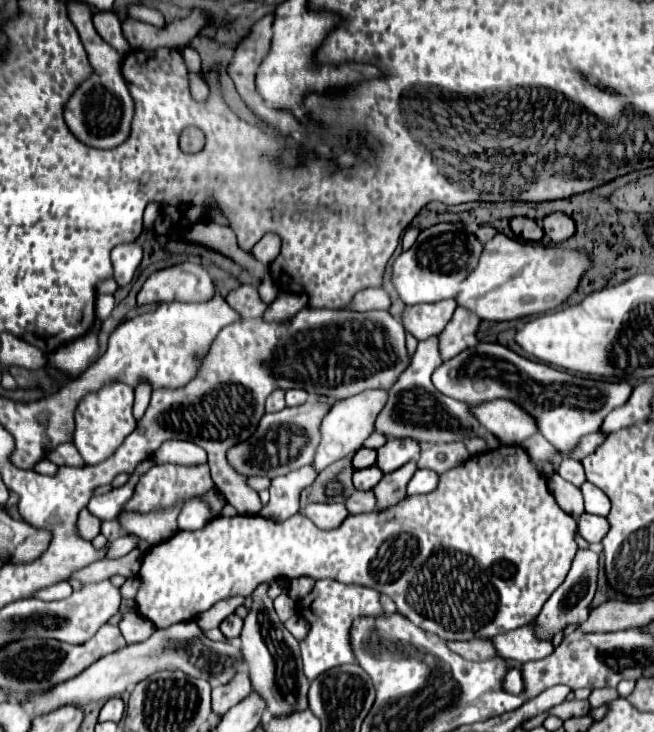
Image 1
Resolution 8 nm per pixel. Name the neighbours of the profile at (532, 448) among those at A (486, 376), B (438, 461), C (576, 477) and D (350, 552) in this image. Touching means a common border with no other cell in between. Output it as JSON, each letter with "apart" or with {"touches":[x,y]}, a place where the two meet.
{"A":{"touches":[549,442]},"B":"apart","C":{"touches":[560,465]},"D":{"touches":[526,452]}}

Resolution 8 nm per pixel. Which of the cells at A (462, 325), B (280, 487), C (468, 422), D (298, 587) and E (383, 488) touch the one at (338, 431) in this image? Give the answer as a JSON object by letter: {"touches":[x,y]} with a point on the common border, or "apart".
{"A":"apart","B":{"touches":[315,469]},"C":{"touches":[381,410]},"D":"apart","E":"apart"}

